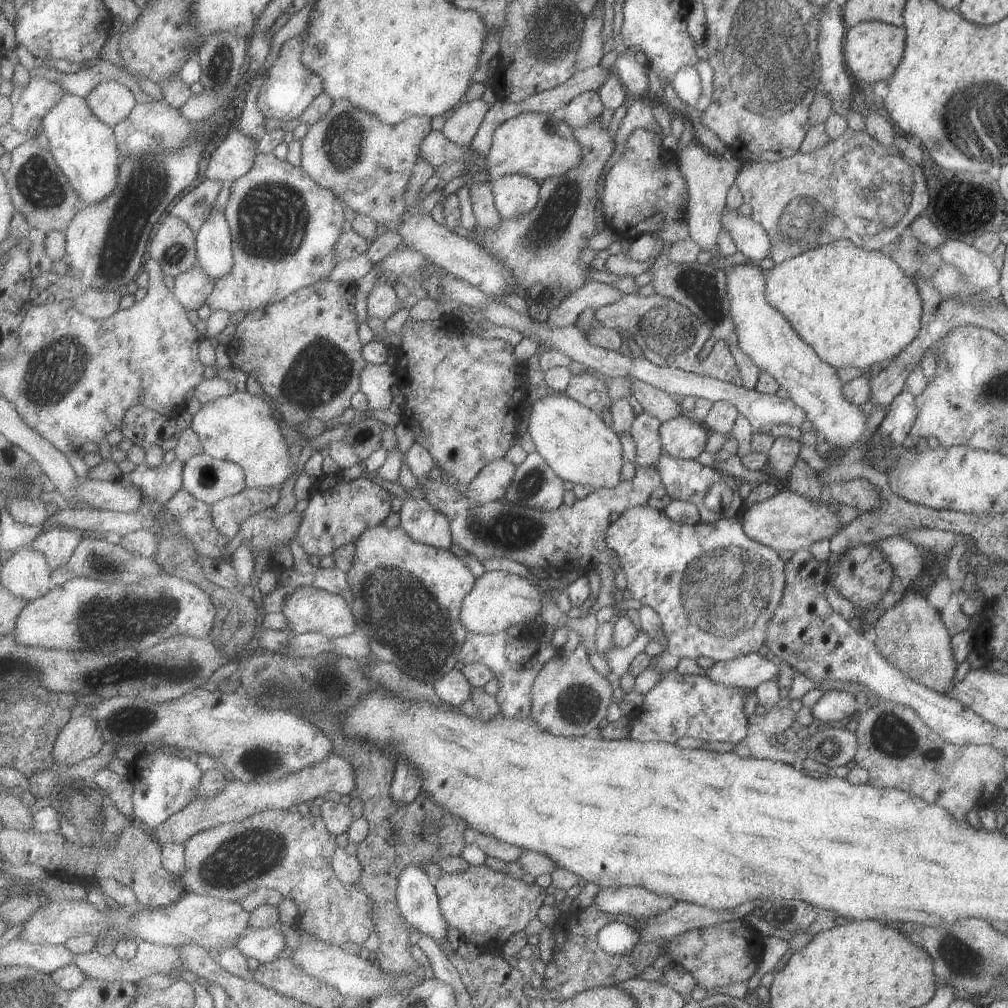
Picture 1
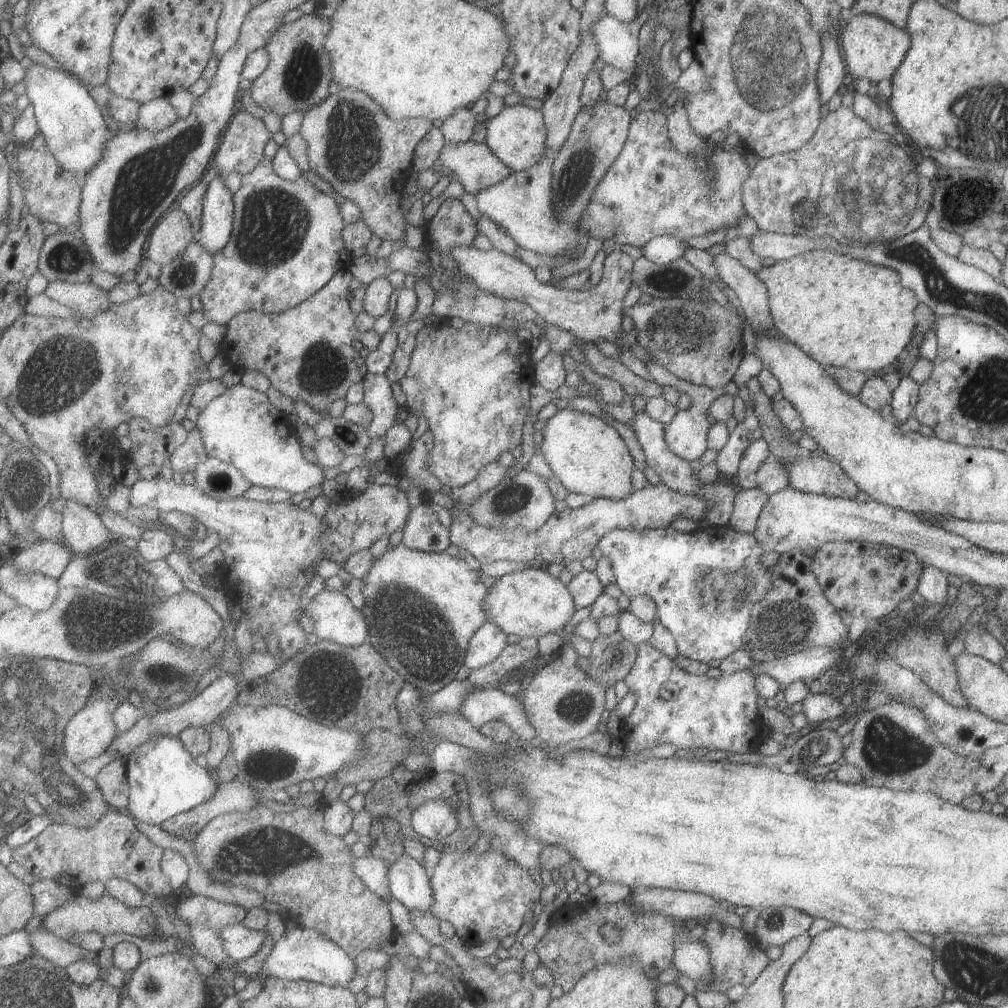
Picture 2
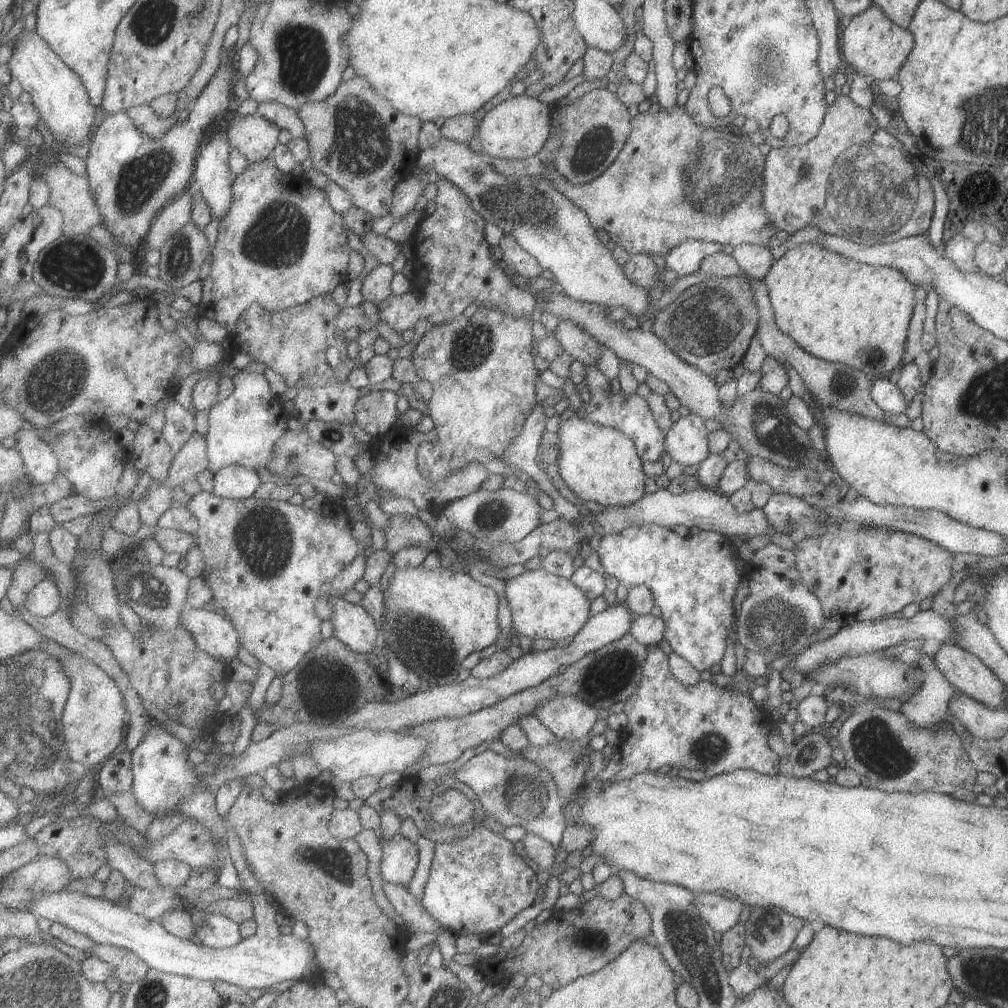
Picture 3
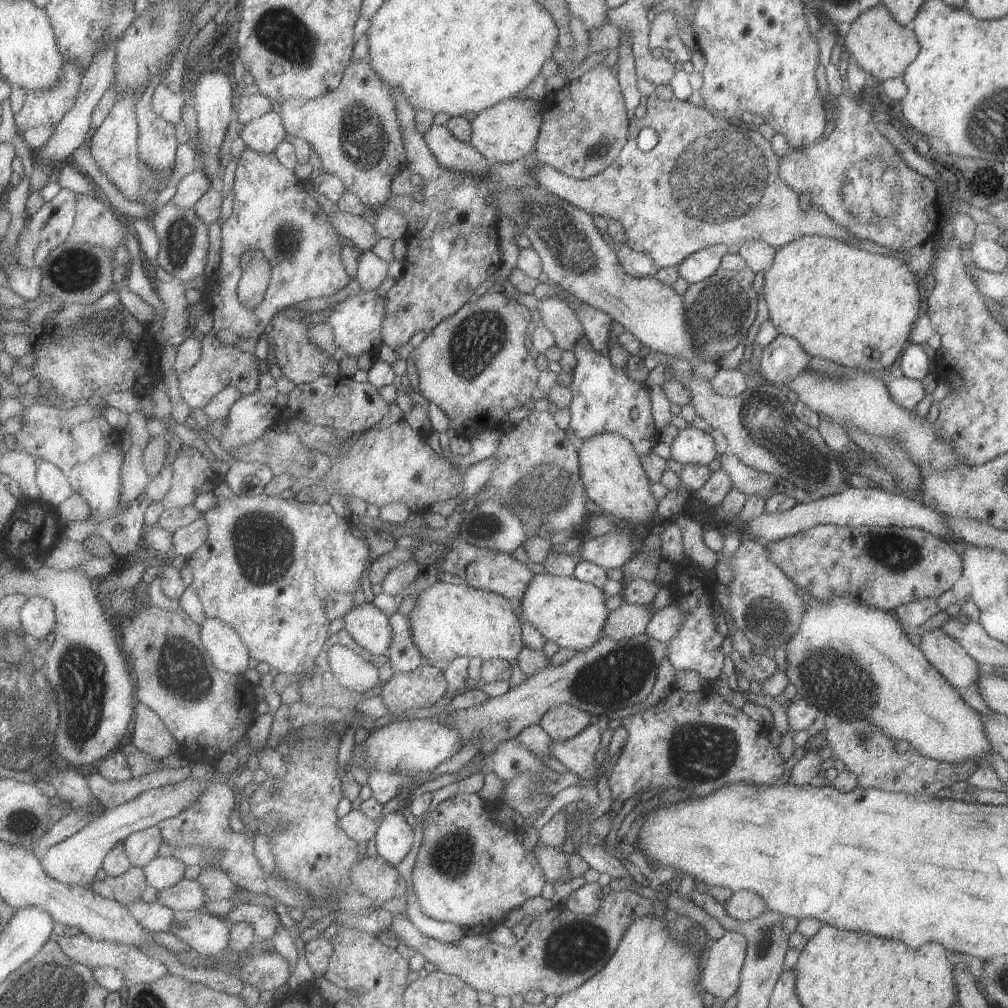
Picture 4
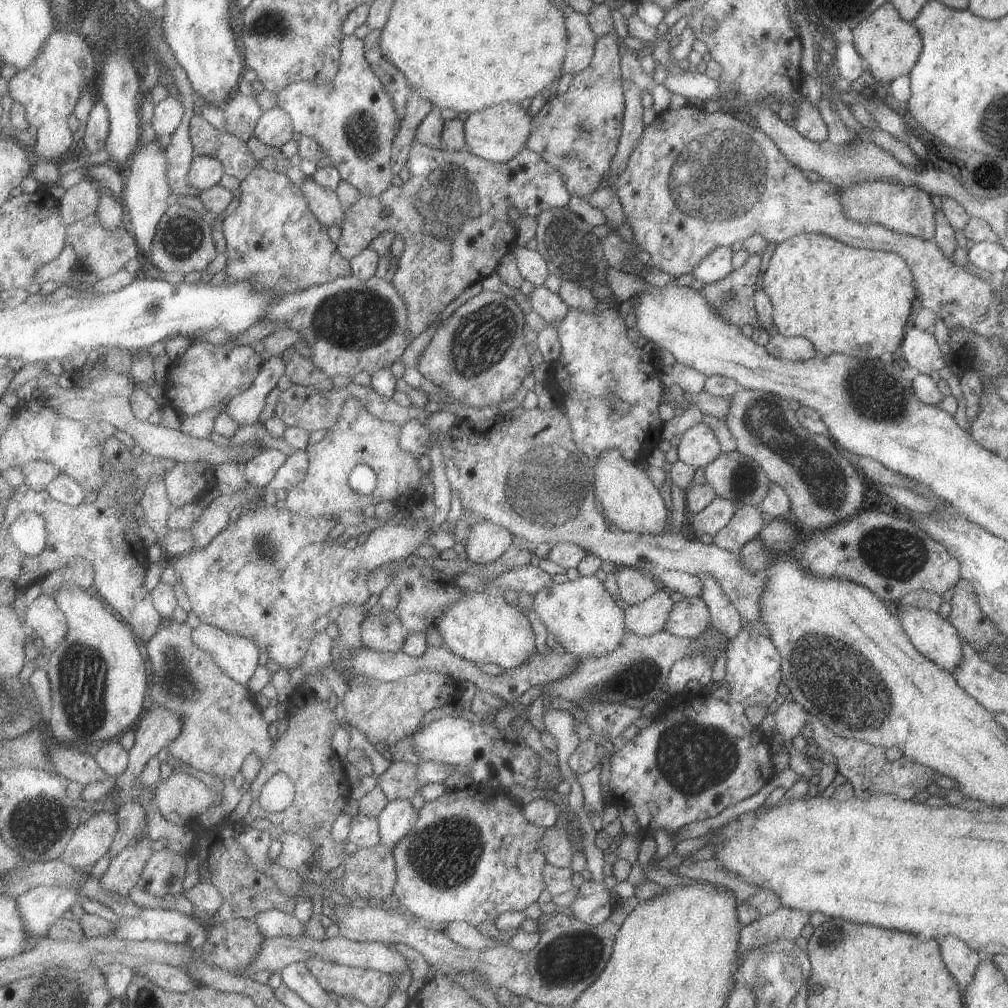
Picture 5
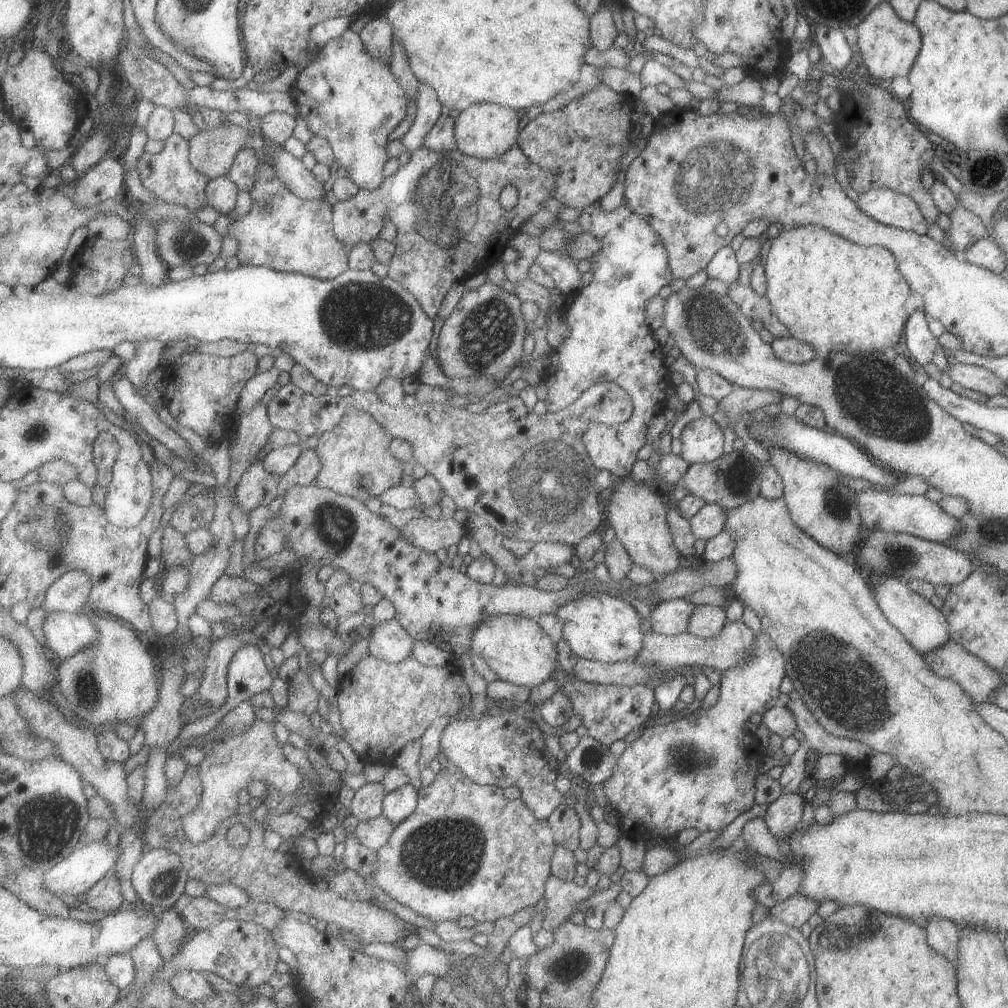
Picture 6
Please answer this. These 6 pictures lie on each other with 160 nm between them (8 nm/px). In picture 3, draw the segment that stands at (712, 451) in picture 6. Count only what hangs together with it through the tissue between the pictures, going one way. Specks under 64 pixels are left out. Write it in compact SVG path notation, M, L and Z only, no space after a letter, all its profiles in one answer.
M694 412L671 423L665 433L664 451L672 461L684 466L699 464L708 454L708 430L703 425L704 420Z

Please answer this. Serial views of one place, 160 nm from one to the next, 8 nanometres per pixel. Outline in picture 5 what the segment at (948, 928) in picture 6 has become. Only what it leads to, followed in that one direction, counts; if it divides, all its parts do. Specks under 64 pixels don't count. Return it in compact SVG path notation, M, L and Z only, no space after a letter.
M943 938L939 942L939 952L949 974L961 989L965 988L974 977L982 954L955 938Z

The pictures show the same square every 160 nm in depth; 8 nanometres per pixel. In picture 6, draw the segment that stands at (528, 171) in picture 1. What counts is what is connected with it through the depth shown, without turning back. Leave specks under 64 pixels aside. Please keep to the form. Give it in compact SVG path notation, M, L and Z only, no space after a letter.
M479 103L470 106L456 118L456 139L458 148L465 154L482 159L502 157L515 144L517 136L517 114L511 107L497 103Z

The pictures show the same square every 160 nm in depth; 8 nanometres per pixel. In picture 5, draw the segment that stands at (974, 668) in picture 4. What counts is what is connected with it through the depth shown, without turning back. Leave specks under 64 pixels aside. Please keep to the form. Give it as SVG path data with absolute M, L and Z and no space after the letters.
M898 607L893 608L898 621L901 623L902 629L907 634L907 638L927 660L934 662L939 668L945 672L951 673L952 670L958 668L962 659L961 641L958 632L947 619L943 619L937 613L931 611L919 610L913 607Z

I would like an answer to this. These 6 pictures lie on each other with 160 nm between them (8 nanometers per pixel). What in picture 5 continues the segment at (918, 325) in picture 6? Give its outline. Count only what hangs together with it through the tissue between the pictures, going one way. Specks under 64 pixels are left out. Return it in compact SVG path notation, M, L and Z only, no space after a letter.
M906 328L900 344L906 367L915 368L922 375L937 372L945 366L943 354L929 330Z

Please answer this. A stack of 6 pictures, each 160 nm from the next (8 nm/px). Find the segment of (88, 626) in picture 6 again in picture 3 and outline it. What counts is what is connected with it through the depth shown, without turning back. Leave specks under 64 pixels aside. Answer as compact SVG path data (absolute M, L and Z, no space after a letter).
M49 577L39 582L29 593L25 605L36 617L55 614L62 606L61 589L55 578Z

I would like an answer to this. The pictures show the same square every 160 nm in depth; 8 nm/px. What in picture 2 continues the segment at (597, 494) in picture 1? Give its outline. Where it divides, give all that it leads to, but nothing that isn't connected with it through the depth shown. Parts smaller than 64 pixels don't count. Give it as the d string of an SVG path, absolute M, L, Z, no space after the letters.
M647 482L643 488L631 491L620 499L594 498L576 509L566 507L561 512L553 511L551 516L535 530L527 530L516 526L505 530L499 527L488 527L478 523L472 514L465 509L453 505L450 510L452 523L449 526L452 544L462 554L468 556L475 564L489 564L497 560L523 561L541 560L547 565L559 563L563 567L573 560L583 560L591 556L598 540L614 528L620 529L652 529L669 527L672 518L684 516L700 521L711 504L702 498L676 493L663 483L655 485Z

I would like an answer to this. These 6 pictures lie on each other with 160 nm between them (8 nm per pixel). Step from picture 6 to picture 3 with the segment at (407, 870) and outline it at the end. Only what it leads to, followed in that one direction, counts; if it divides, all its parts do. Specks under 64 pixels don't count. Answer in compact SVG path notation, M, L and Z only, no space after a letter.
M478 824L467 838L457 839L452 843L436 843L429 879L421 901L441 926L455 937L465 932L491 936L499 932L503 926L507 926L517 912L521 912L531 906L533 900L537 900L535 894L540 884L537 884L537 878L531 869L523 862L522 854L515 854L513 844L509 840L505 840L501 834L493 832L485 824Z

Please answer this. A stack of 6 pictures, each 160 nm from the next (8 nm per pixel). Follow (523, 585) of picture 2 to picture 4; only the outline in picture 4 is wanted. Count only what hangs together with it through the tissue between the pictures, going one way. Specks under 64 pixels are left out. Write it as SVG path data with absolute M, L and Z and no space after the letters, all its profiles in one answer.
M535 574L520 600L520 618L533 624L544 641L551 640L559 648L566 648L573 653L589 648L601 638L601 628L609 616L609 610L605 607L607 597L602 590L572 577Z

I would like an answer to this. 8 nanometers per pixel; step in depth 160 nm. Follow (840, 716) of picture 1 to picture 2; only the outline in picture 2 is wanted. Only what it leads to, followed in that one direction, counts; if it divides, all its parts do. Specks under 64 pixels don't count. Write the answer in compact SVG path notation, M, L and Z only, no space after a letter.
M808 693L800 703L802 713L808 722L821 722L821 720L837 718L846 712L838 695L834 694Z

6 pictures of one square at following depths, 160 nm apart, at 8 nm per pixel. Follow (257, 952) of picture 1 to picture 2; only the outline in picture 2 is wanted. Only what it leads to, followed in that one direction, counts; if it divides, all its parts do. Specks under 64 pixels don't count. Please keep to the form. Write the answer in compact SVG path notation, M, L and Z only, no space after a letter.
M243 923L226 925L219 934L234 962L255 956L262 949L263 942L267 940L266 931L253 930Z

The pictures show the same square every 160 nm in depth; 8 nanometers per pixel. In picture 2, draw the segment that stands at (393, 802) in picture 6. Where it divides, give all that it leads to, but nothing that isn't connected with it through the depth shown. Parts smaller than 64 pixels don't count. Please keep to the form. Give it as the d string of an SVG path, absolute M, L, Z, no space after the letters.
M405 853L390 869L390 889L411 911L432 913L436 898L431 873L409 853Z

